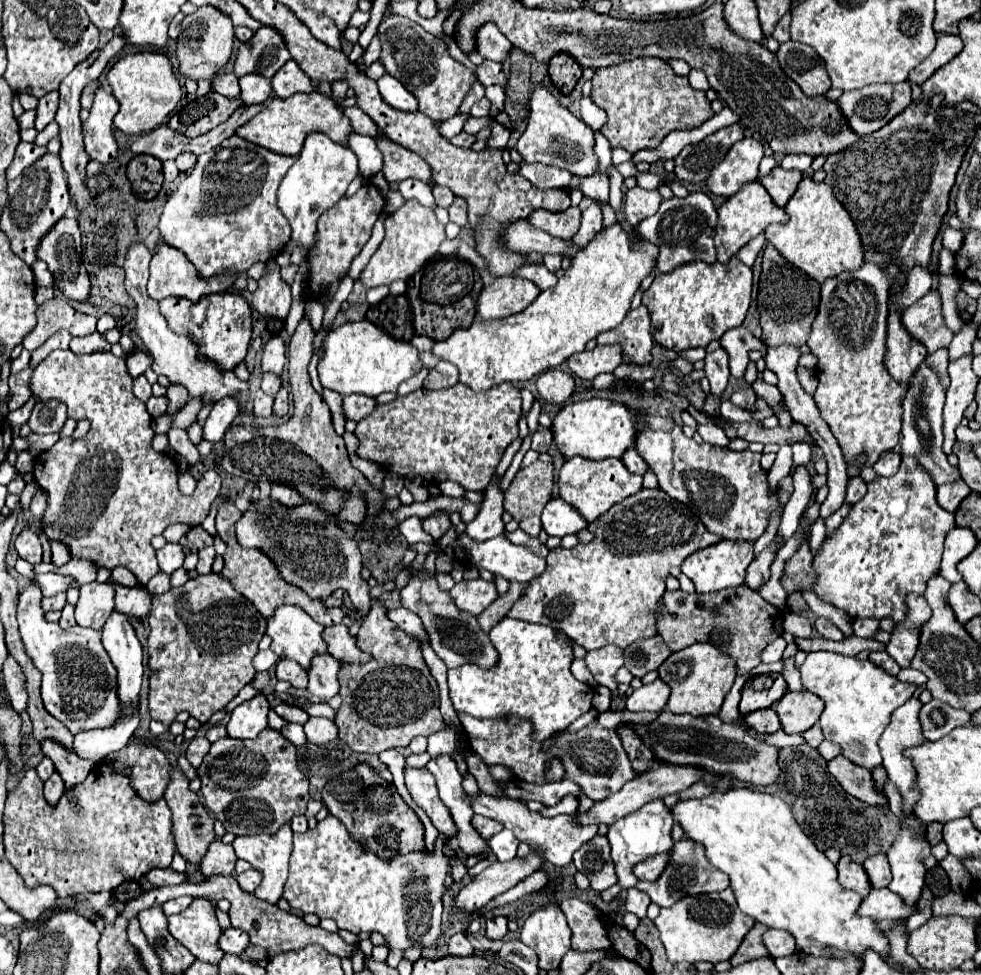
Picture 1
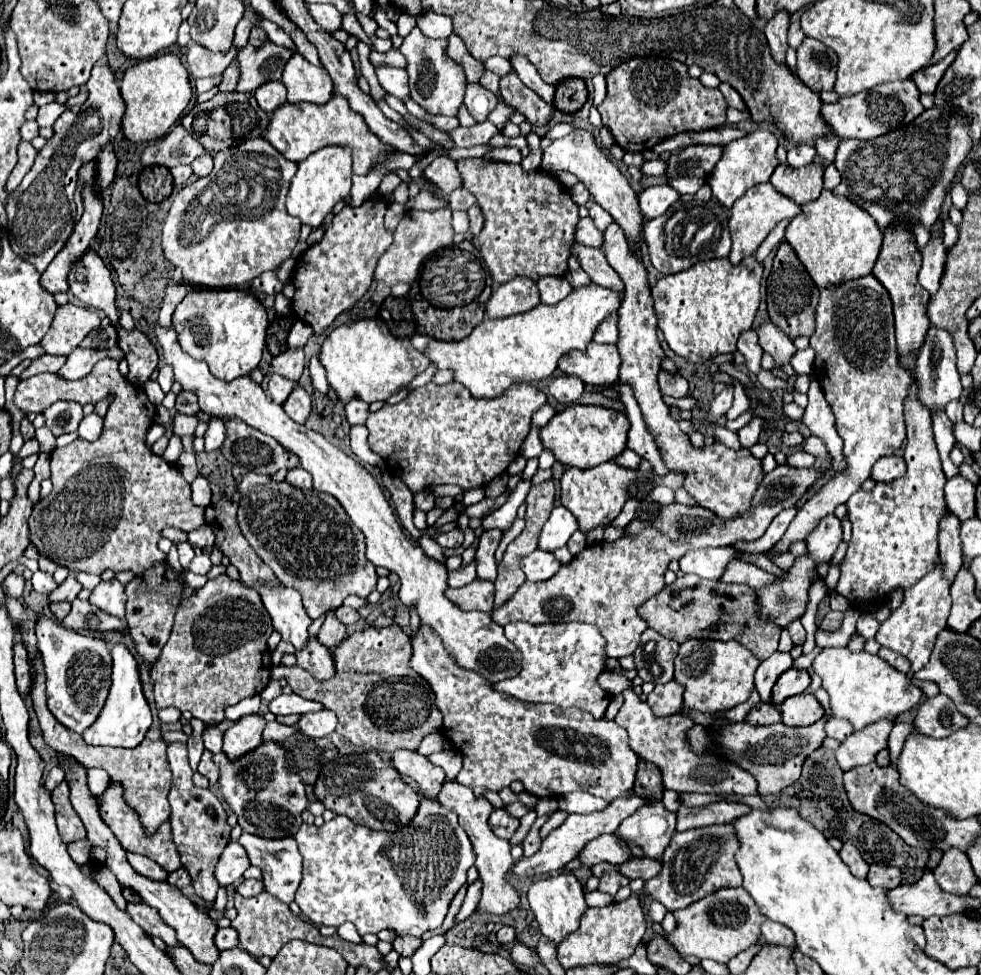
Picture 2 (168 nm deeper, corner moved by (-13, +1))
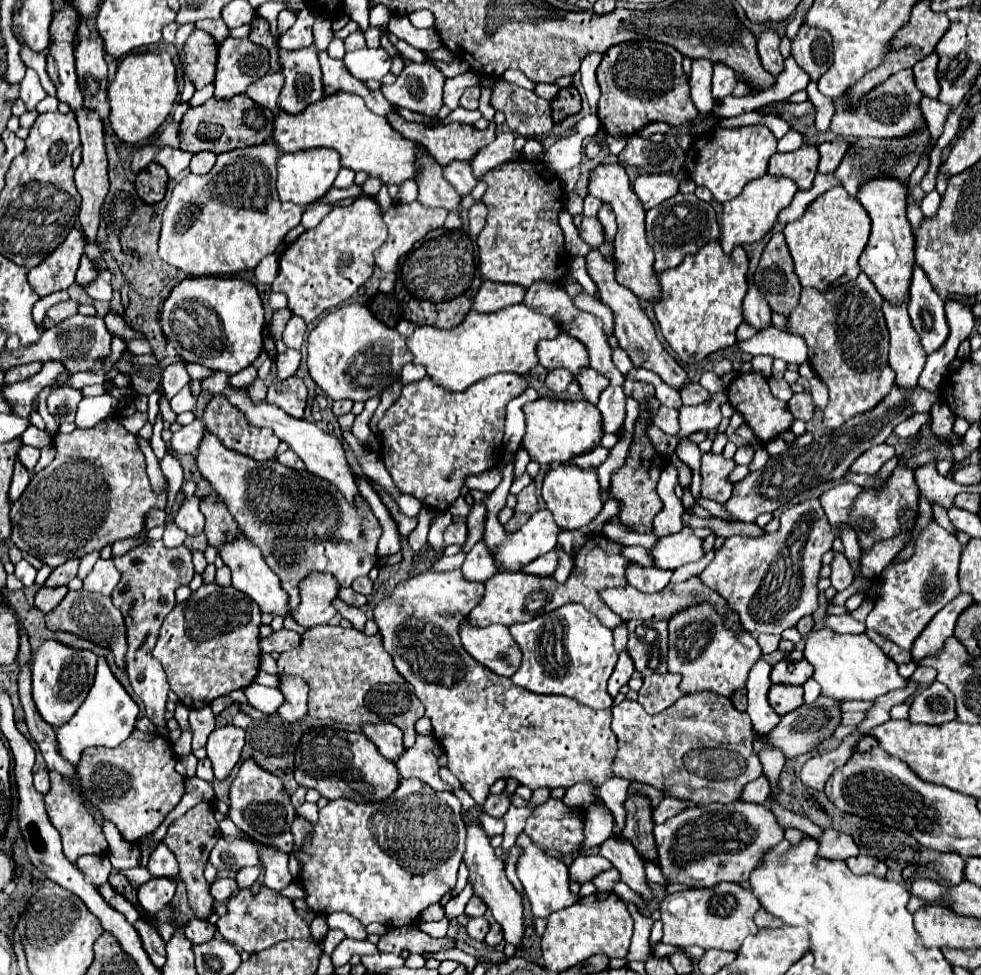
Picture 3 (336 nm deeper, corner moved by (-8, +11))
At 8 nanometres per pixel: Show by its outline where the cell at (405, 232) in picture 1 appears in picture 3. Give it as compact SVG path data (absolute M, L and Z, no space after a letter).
M412 202L412 204L394 204L392 208L388 208L384 212L384 222L388 226L388 240L374 252L374 258L376 258L376 266L386 272L386 274L392 274L398 270L398 260L404 258L410 248L422 238L426 236L430 230L436 230L436 228L442 228L444 226L444 220L448 216L448 210L444 208L424 208L420 202Z

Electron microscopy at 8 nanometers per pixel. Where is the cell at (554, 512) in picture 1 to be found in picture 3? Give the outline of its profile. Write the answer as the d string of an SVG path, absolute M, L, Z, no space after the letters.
M512 458L503 469L503 479L498 487L488 496L484 504L487 508L487 520L486 526L484 526L484 540L488 544L488 548L492 550L496 562L502 566L502 570L520 570L520 564L528 564L530 560L534 560L536 556L542 556L550 550L556 548L558 544L558 532L560 532L560 526L556 524L552 512L548 512L548 508L544 510L538 510L526 524L524 528L520 528L520 532L514 532L512 536L508 536L504 532L504 526L498 524L497 515L499 511L506 506L506 499L509 495L509 489L514 480L513 470L514 470L515 459Z

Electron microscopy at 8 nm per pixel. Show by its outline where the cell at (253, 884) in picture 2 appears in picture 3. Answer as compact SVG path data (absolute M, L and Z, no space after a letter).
M224 878L224 880L216 880L212 886L210 886L210 892L214 896L214 900L218 902L224 902L228 900L234 892L238 890L238 882L234 878Z

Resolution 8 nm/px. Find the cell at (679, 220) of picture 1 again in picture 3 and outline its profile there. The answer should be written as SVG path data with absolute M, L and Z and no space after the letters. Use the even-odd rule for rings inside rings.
M678 192L676 196L664 200L664 204L658 204L656 208L650 208L646 212L646 236L648 236L648 244L656 252L654 270L662 272L666 268L678 266L684 260L684 256L696 254L704 244L708 244L712 240L720 240L720 226L716 220L716 210L712 208L710 202L700 200L696 194ZM674 208L690 208L690 210L688 210L686 218L680 220L674 214Z

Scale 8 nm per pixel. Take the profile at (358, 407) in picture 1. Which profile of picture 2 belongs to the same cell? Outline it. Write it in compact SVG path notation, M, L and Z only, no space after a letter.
M351 400L349 404L345 404L345 420L349 422L349 426L355 424L365 424L369 412L367 412L369 404L361 402L361 400Z

